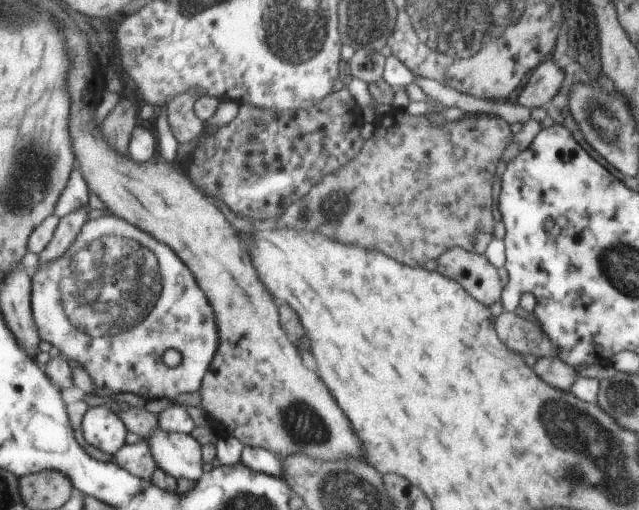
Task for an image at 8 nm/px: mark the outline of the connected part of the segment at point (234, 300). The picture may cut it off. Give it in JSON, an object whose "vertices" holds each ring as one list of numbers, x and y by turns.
{"vertices":[[60,25,60,32,68,38,68,50,72,53,72,68,68,74,68,90,72,97,72,146,80,172,86,181,89,192,92,192,114,216,139,228,154,240,166,244,187,265,196,278,200,278,200,286,204,286,204,294,212,298,212,310,216,310,216,318,220,318,220,354,216,354,216,362,212,362,212,370,204,374,204,390,199,390,204,413,214,422,226,424,230,434,236,436,244,445,256,446,269,450,278,457,290,454,306,454,308,458,319,460,338,460,344,458,362,459,363,443,348,426,348,420,342,414,343,409,336,406,324,384,312,370,306,370,300,364,296,348,286,340,281,326,278,326,278,313,274,299,264,290,264,286,256,278,254,264,250,264,246,250,240,248,240,240,236,238,234,228,228,224,226,217,219,208,210,201,189,179,185,167,179,162,167,162,157,157,142,164,136,164,127,154,120,154,106,139,94,132,94,102,90,100,86,86,92,86,92,70,88,64,88,38,79,28]]}

